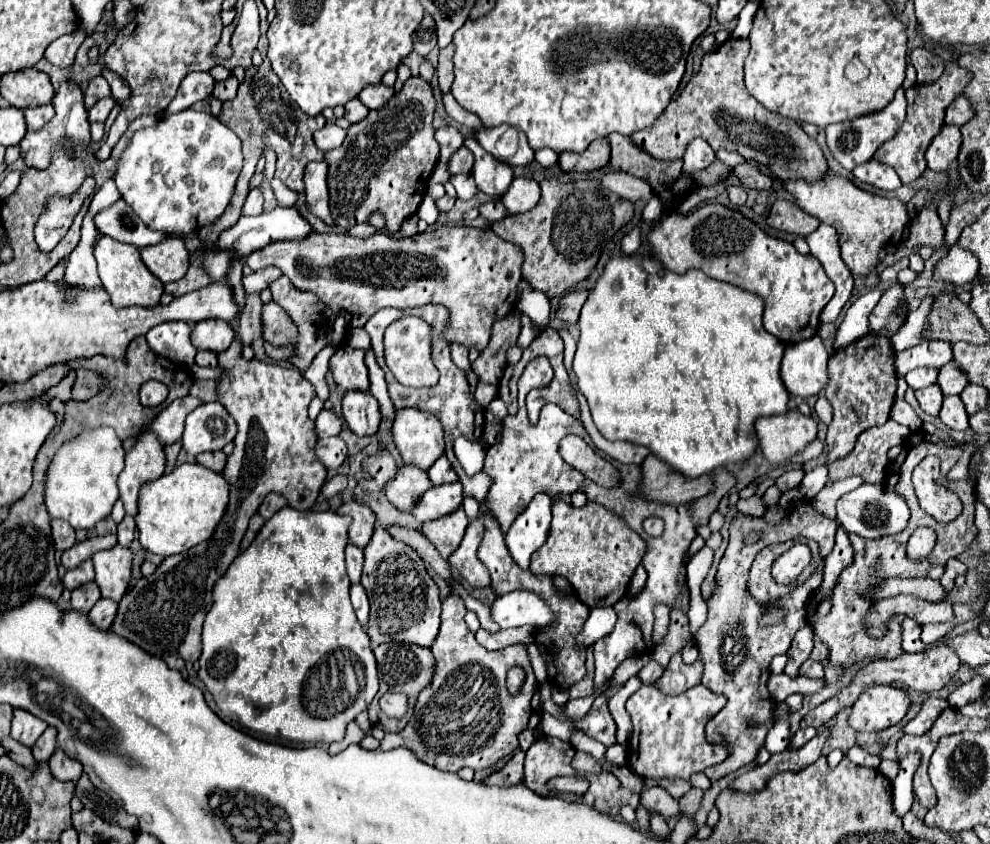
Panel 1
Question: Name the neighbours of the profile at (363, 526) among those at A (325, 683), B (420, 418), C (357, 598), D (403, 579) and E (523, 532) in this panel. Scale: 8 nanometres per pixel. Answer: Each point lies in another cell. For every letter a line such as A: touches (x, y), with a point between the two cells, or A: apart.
A: touches (350, 523)
B: apart
C: apart
D: touches (370, 537)
E: apart

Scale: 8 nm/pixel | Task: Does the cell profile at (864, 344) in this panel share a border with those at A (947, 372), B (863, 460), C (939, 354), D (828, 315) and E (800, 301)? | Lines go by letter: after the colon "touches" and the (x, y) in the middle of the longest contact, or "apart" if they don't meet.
A: apart
B: touches (856, 439)
C: touches (894, 365)
D: apart
E: apart

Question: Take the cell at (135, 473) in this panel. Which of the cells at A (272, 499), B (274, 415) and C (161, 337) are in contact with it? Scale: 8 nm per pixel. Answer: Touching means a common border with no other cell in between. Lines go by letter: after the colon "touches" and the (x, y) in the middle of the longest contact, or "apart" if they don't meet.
A: apart
B: apart
C: apart

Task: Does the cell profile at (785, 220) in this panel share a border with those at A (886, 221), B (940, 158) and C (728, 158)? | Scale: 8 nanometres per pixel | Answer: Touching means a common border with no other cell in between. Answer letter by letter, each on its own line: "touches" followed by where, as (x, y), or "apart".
A: touches (806, 211)
B: apart
C: apart

